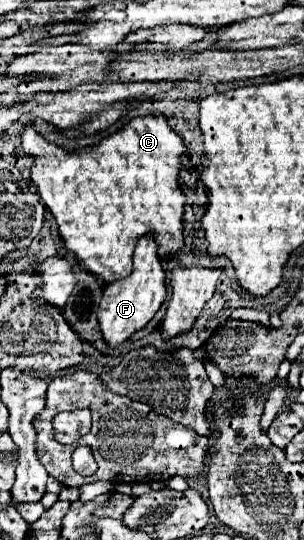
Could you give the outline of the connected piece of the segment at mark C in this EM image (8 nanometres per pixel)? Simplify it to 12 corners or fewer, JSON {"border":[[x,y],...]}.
{"border":[[164,116],[68,154],[32,126],[32,184],[104,284],[152,234],[184,246],[182,138]]}

